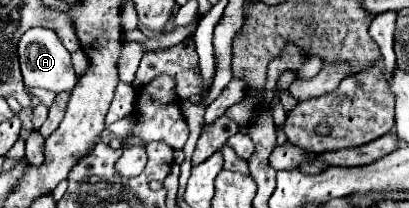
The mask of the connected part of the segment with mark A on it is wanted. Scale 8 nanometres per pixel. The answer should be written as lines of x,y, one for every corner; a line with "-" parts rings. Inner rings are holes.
33,27
31,31
27,31
21,37
17,53
19,53
19,63
21,63
25,87
41,87
41,89
49,89
55,93
73,91
73,87
77,83
77,75
75,75
73,65
71,65
71,55
61,45
55,31
49,31
43,27

